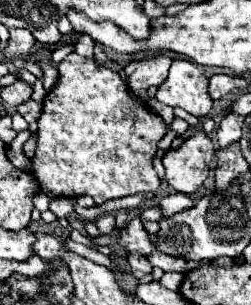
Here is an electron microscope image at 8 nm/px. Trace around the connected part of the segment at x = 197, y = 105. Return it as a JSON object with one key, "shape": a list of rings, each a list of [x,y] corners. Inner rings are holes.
{"shape":[[[176,58],[170,66],[170,74],[162,86],[158,86],[156,98],[168,106],[180,106],[194,116],[206,116],[212,108],[208,96],[208,78],[202,70],[184,58]]]}

